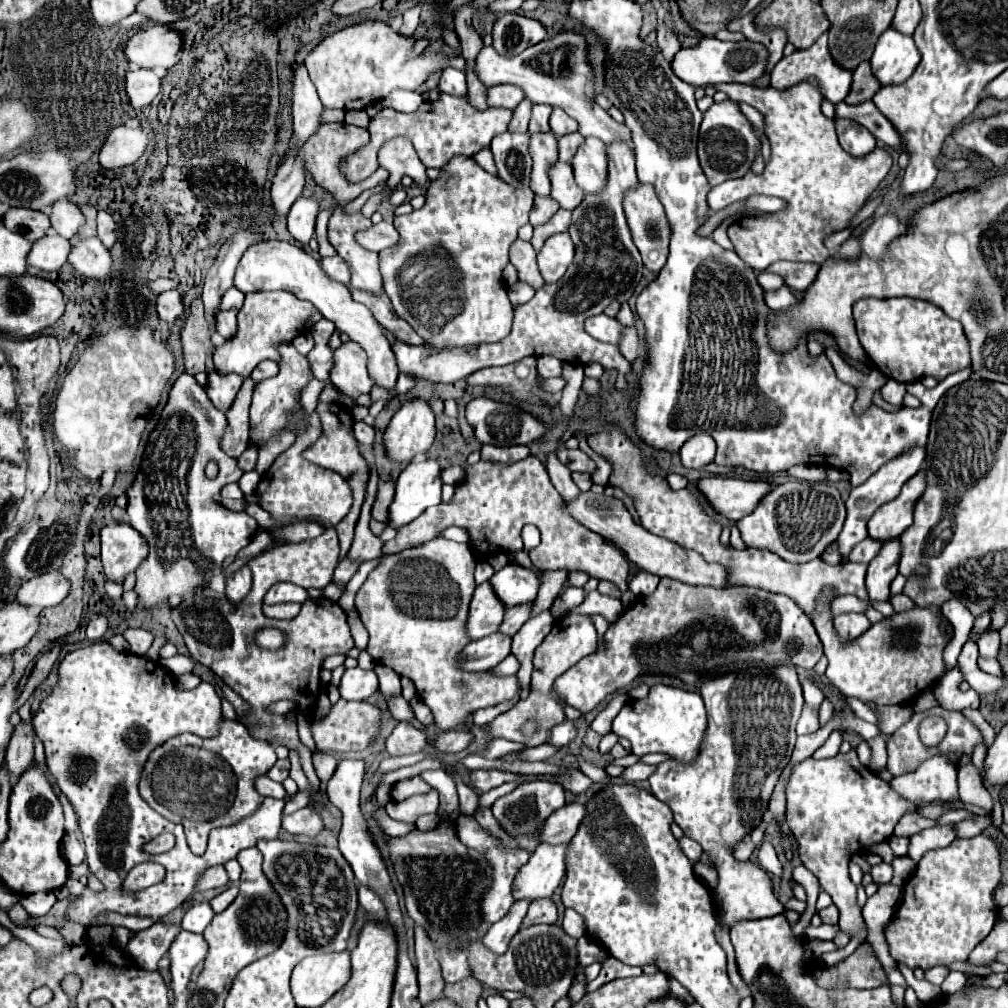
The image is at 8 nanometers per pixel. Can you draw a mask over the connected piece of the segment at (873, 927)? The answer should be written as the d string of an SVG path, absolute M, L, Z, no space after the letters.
M895 884L879 886L879 890L867 898L863 906L863 918L869 928L869 942L878 956L889 980L889 984L908 988L905 978L897 968L897 962L889 954L883 924L891 920L897 904L901 902L901 888Z

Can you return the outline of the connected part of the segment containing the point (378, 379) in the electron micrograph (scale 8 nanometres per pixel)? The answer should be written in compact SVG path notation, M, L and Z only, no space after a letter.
M261 240L259 244L253 244L243 254L237 272L235 272L235 286L241 292L257 292L257 290L287 290L293 292L299 300L311 302L315 308L321 310L321 314L335 324L337 330L345 332L353 342L357 342L367 352L367 370L375 386L381 386L385 390L393 390L397 382L397 362L395 354L391 350L389 340L383 334L383 328L373 318L371 310L359 302L355 302L347 290L347 286L327 280L323 276L319 262L297 248L295 244L281 242L281 240Z

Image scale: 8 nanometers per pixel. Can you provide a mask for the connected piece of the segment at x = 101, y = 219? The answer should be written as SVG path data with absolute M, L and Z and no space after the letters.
M99 210L97 212L97 236L105 248L111 248L115 244L115 240L117 240L115 230L117 230L117 226L115 226L111 214L107 214L105 210Z

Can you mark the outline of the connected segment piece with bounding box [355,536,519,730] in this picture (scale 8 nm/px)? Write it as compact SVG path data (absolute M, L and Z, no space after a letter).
M433 538L421 546L383 556L355 596L359 618L369 632L367 652L377 664L393 668L415 682L417 694L431 708L441 730L457 728L477 710L517 694L517 676L459 672L455 656L471 642L463 632L475 590L475 558L467 544Z

